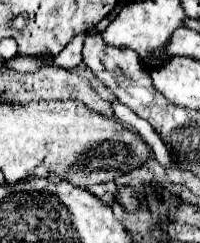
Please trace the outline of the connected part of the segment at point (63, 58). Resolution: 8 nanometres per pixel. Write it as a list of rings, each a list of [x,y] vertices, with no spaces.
[[[85,34],[75,36],[63,49],[63,51],[58,56],[52,59],[52,64],[65,69],[78,66],[83,60],[82,47],[84,39]]]

